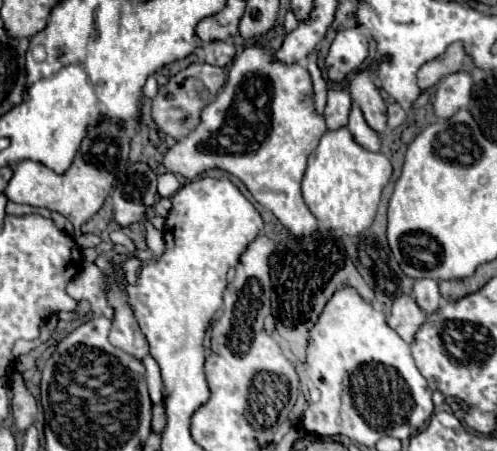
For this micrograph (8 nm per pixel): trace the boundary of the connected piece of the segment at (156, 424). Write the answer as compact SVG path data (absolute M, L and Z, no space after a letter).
M163 400L159 402L159 404L155 404L153 406L153 420L151 420L151 430L155 432L155 434L163 434L163 428L165 428L165 424L167 424L167 416L165 416L165 412L163 412Z

